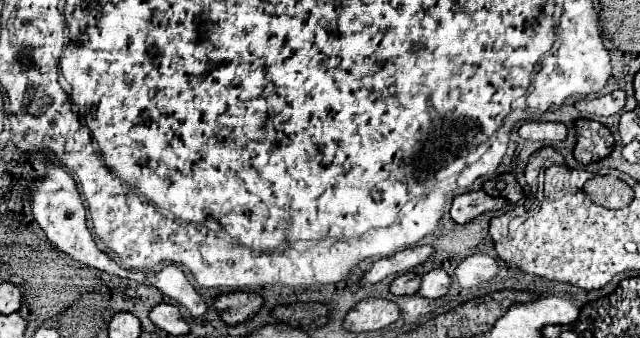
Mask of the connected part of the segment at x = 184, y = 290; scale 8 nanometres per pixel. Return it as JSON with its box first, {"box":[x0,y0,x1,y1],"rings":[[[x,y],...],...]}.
{"box":[146,265,206,317],"rings":[[[168,265],[158,273],[148,273],[146,279],[150,285],[164,291],[170,299],[184,305],[192,317],[200,317],[206,311],[206,303],[202,301],[200,293],[190,285],[180,267]]]}

